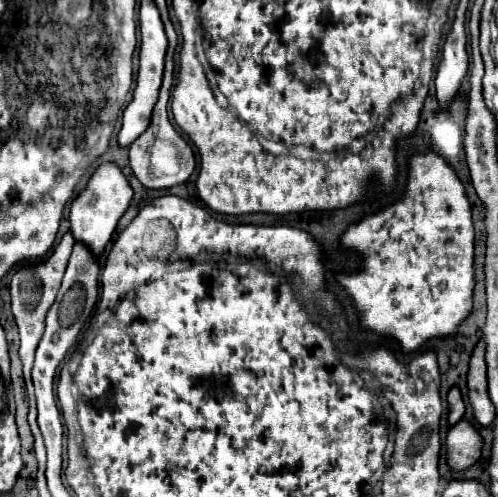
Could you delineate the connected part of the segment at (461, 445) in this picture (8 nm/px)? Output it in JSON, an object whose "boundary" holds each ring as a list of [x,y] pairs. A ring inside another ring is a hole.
{"boundary":[[[460,419],[456,425],[450,427],[448,437],[448,463],[454,469],[466,469],[474,465],[482,457],[482,435],[478,433],[476,425],[468,419]]]}

